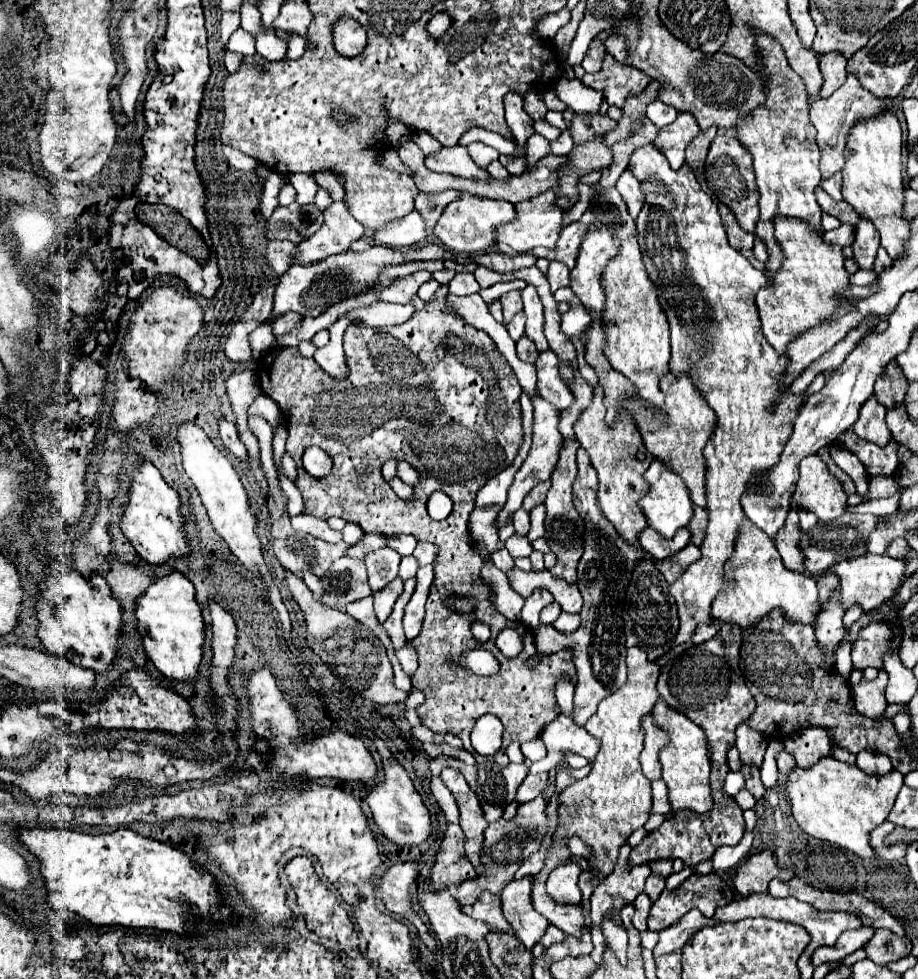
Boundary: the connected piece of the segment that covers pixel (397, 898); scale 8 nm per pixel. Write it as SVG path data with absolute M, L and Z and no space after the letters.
M415 861L391 865L385 871L385 875L381 877L381 889L379 889L381 901L385 903L385 907L391 913L397 913L397 915L403 915L405 919L409 919L417 927L421 941L431 951L435 951L437 939L433 937L429 927L421 921L421 917L411 909L411 889L415 885L415 875L417 875L417 863Z

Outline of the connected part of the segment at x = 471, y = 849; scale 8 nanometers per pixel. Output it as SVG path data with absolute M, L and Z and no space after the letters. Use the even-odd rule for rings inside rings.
M447 767L447 769L443 769L441 779L457 799L457 807L461 813L461 829L467 837L465 855L473 863L473 867L477 867L481 873L483 865L479 863L479 855L481 855L481 847L483 847L483 831L487 829L489 823L483 819L483 809L479 807L479 799L475 799L475 793L463 779L461 771Z

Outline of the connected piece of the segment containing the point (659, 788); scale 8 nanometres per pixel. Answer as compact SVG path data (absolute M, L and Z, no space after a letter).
M663 779L653 781L651 789L653 789L653 809L651 811L653 813L661 813L661 815L671 813L671 803L667 799L667 787L665 787Z

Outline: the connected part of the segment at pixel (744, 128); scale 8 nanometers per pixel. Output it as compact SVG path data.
M759 35L759 49L763 57L763 65L771 75L771 83L765 85L767 101L757 107L751 117L745 117L735 131L735 137L753 153L753 169L757 175L759 187L759 209L761 217L755 229L755 235L763 239L769 259L767 259L767 277L775 275L781 267L783 253L779 251L779 243L775 243L775 217L797 217L803 219L811 229L821 229L821 207L815 199L815 187L821 181L819 161L821 151L815 141L815 127L809 121L809 99L805 93L805 85L789 67L783 49L767 35Z

